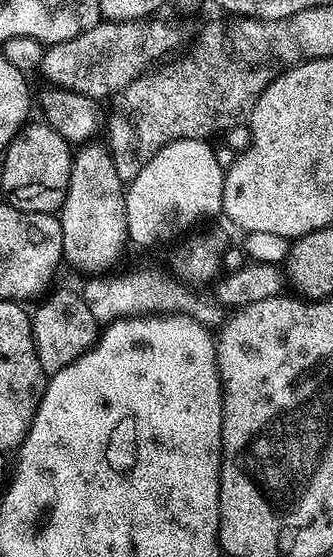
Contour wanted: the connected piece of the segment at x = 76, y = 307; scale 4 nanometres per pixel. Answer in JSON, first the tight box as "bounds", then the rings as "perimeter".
{"bounds":[31,291,98,374],"perimeter":[[[79,291],[56,292],[53,296],[47,296],[39,301],[41,304],[37,306],[36,312],[34,308],[31,318],[38,362],[42,362],[44,373],[51,374],[70,366],[70,362],[77,360],[96,343],[98,325],[94,314],[90,314],[90,306],[86,306]]]}

